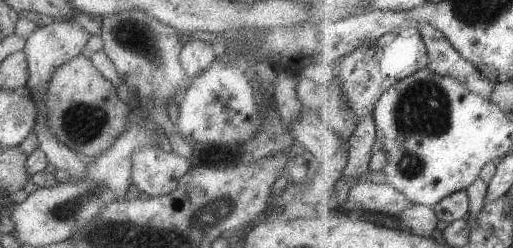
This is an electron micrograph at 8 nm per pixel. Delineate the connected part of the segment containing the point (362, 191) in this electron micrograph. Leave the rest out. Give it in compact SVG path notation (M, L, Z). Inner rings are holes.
M361 182L350 193L349 201L357 209L400 215L415 205L414 201L393 184Z

